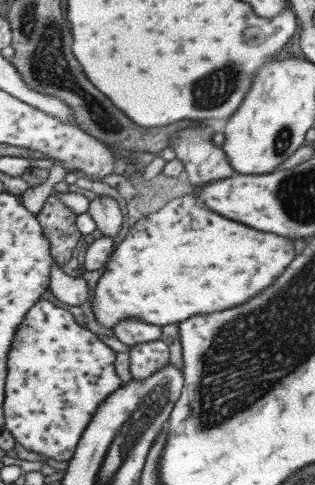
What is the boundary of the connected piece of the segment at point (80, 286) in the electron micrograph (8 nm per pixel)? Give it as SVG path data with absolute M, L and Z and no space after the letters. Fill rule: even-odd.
M55 264L51 273L49 290L59 301L73 306L83 306L92 297L87 280L65 274L59 264Z

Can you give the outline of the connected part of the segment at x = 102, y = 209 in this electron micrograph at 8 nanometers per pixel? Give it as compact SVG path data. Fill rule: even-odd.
M99 195L91 203L88 214L97 222L98 230L105 236L115 238L123 226L123 210L119 202L109 195Z

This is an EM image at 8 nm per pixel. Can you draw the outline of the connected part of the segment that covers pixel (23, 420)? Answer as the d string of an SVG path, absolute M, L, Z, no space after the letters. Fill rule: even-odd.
M49 300L39 301L29 310L10 350L4 413L9 432L24 448L57 461L70 461L83 433L94 420L102 402L122 384L117 371L118 353L103 344L91 330L77 324L75 316Z

